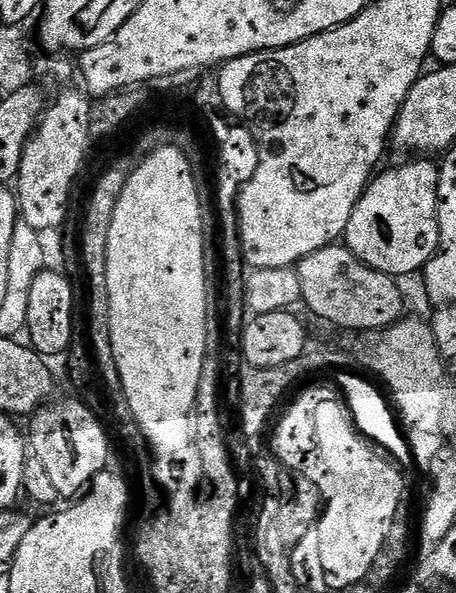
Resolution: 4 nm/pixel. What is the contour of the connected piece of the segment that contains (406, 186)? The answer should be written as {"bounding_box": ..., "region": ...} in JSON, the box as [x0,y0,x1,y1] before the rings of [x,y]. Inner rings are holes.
{"bounding_box":[342,158,440,278],"region":[[[432,158],[409,160],[412,160],[409,164],[373,175],[358,206],[354,206],[354,214],[342,237],[343,243],[361,262],[397,278],[419,273],[440,249],[440,169]]]}

